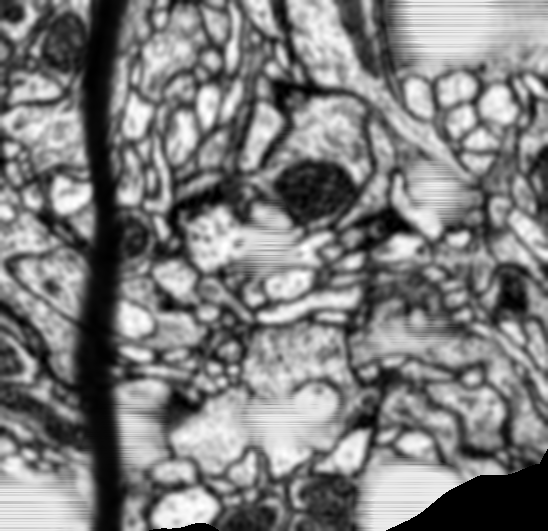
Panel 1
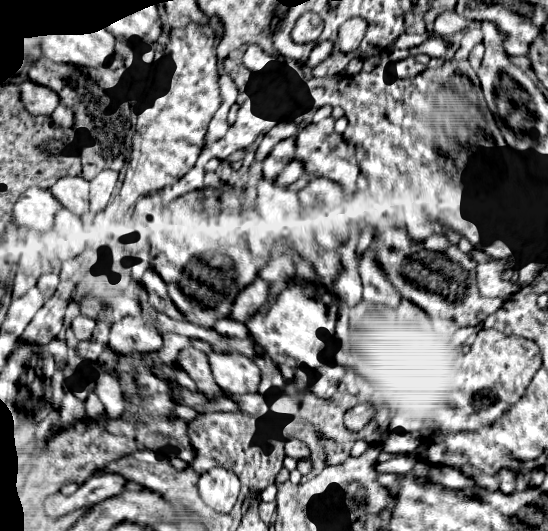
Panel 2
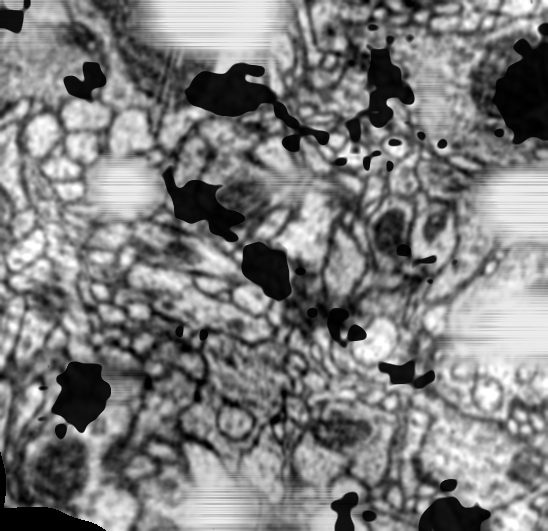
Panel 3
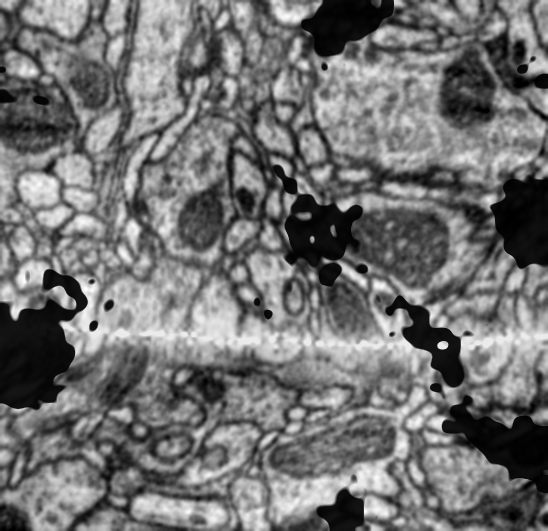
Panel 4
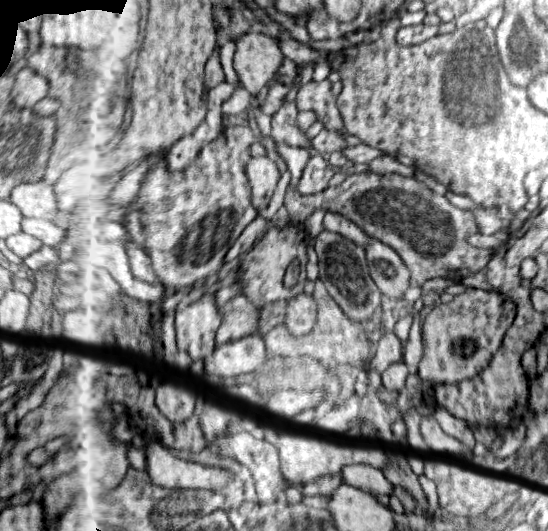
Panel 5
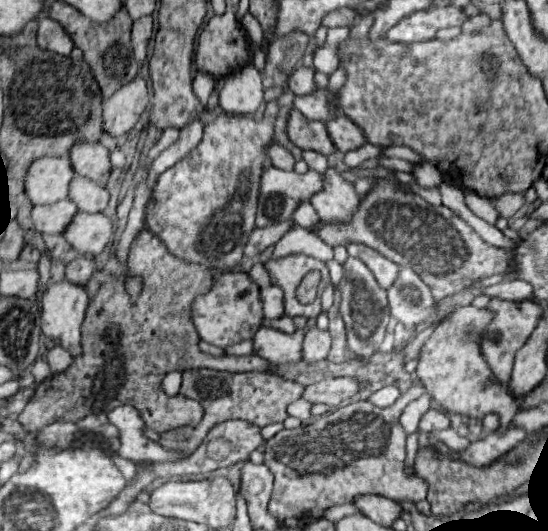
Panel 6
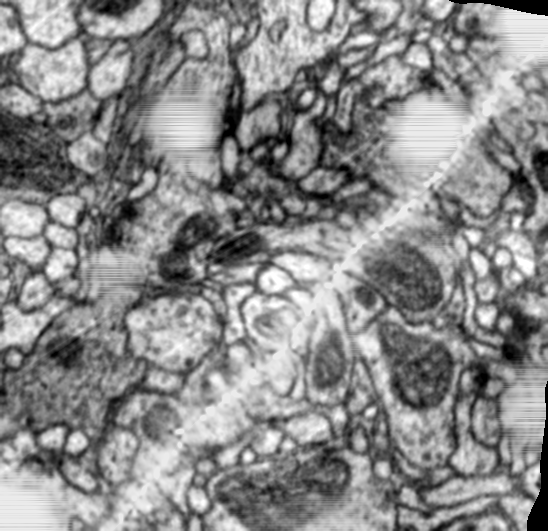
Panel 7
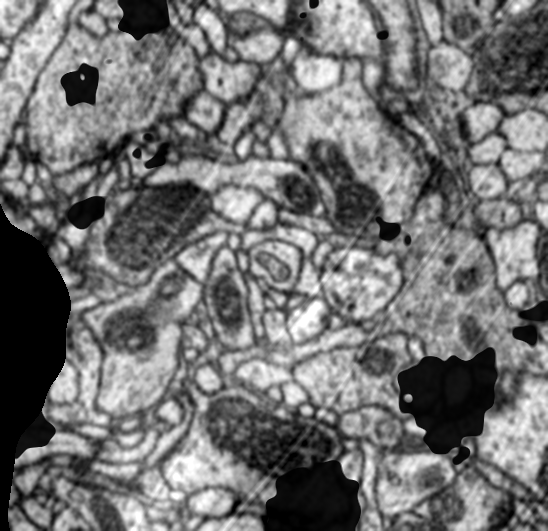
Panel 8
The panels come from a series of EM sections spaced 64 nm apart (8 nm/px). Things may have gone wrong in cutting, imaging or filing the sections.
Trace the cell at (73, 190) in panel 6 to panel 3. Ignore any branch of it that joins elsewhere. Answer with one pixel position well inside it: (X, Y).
(82, 147)

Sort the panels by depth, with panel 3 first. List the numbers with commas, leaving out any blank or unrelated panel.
3, 1, 2, 5, 4, 6, 8, 7

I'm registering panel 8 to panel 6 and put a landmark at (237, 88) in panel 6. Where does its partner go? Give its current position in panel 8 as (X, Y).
(326, 63)

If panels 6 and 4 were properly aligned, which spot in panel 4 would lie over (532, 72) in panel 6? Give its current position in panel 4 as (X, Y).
(517, 88)

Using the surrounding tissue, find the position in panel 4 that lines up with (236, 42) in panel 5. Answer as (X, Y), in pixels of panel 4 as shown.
(216, 32)

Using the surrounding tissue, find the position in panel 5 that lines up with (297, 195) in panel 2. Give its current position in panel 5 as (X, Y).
(299, 147)

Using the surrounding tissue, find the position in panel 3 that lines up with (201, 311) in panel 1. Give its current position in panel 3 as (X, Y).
(322, 326)

